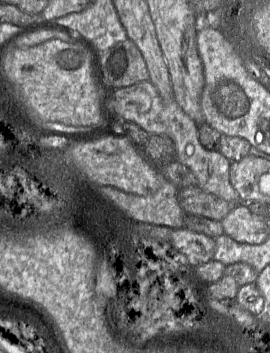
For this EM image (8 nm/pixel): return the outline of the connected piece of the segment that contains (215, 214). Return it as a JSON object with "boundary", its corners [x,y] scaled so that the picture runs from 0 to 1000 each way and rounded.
{"boundary":[[[733,527],[663,533],[659,569],[689,609],[819,626],[878,578],[833,569]]]}

